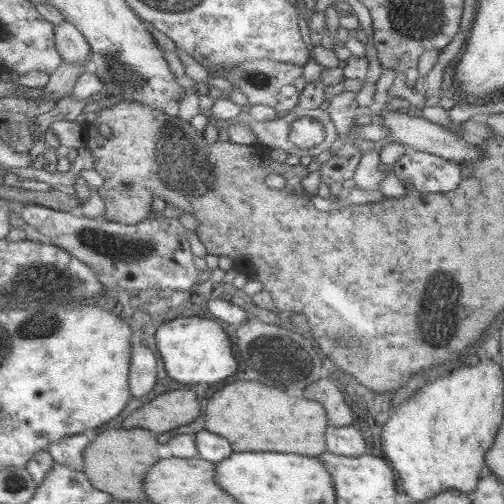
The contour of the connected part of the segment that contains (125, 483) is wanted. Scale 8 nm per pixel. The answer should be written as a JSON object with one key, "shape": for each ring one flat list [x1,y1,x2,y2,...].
{"shape":[[113,428,97,433,89,449,84,450,85,473,99,490,107,491,115,499,129,502,148,502,144,482,151,468,159,462,158,434,143,428]]}

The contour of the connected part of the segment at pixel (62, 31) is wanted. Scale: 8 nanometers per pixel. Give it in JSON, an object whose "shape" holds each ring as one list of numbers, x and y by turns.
{"shape":[[69,21,56,25,56,46,69,64,88,64,89,56,94,54,86,36]]}

